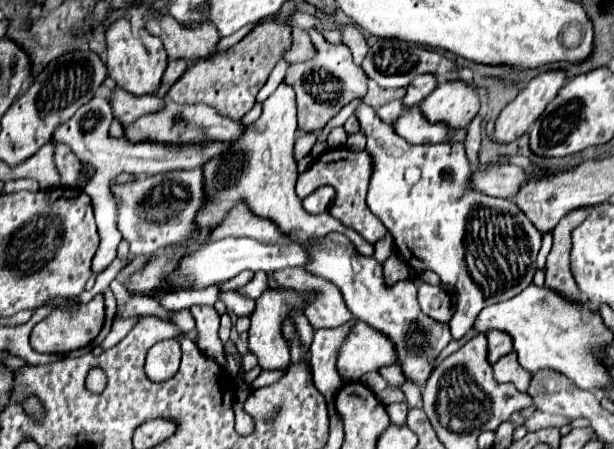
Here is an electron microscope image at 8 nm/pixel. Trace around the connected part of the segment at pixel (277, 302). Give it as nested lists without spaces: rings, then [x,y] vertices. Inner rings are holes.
[[[265,289],[265,295],[261,295],[261,299],[255,299],[255,311],[249,317],[251,319],[251,327],[249,327],[249,351],[255,353],[259,357],[259,365],[263,369],[287,369],[291,365],[289,361],[289,343],[285,343],[285,339],[281,339],[281,323],[285,323],[285,319],[289,319],[295,325],[295,317],[293,311],[305,311],[305,303],[309,303],[309,299],[315,299],[317,291],[311,293],[299,293],[293,289]]]

